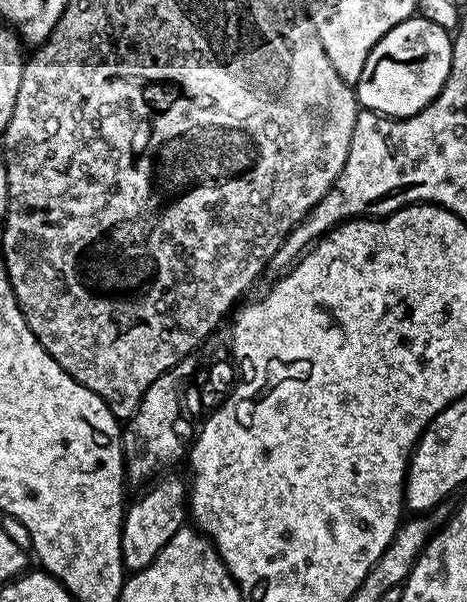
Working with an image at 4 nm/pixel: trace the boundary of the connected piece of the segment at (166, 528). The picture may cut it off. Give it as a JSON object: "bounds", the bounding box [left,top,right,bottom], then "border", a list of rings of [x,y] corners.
{"bounds":[122,477,189,572],"border":[[[160,477],[147,488],[148,492],[124,512],[122,525],[122,561],[129,572],[146,569],[162,553],[162,549],[186,523],[189,488],[180,479]]]}

